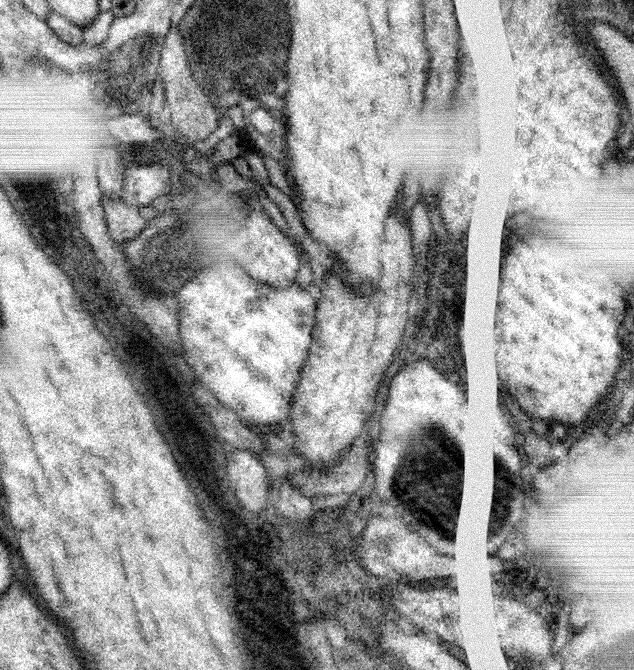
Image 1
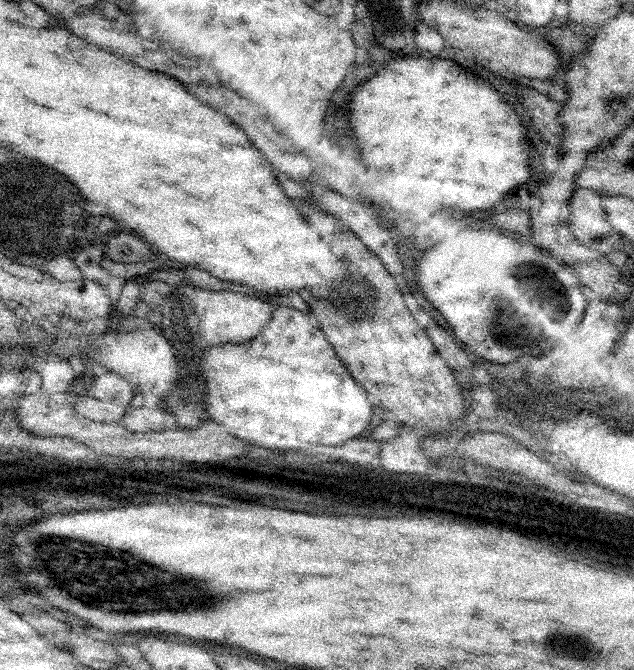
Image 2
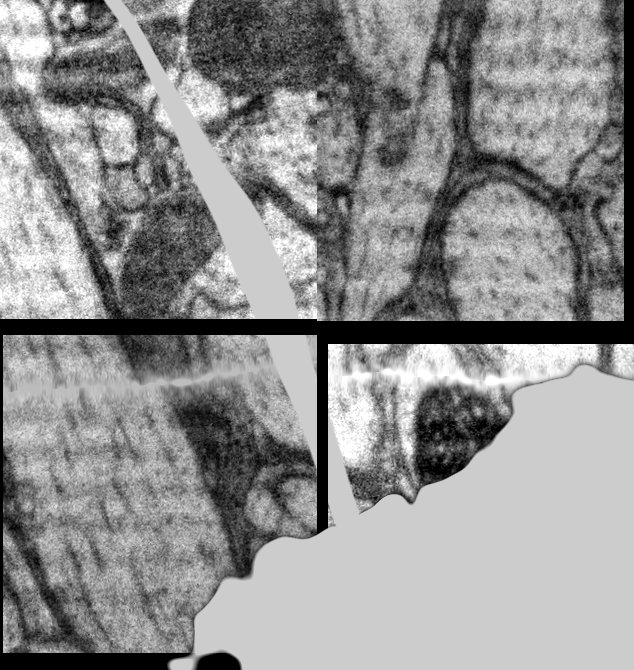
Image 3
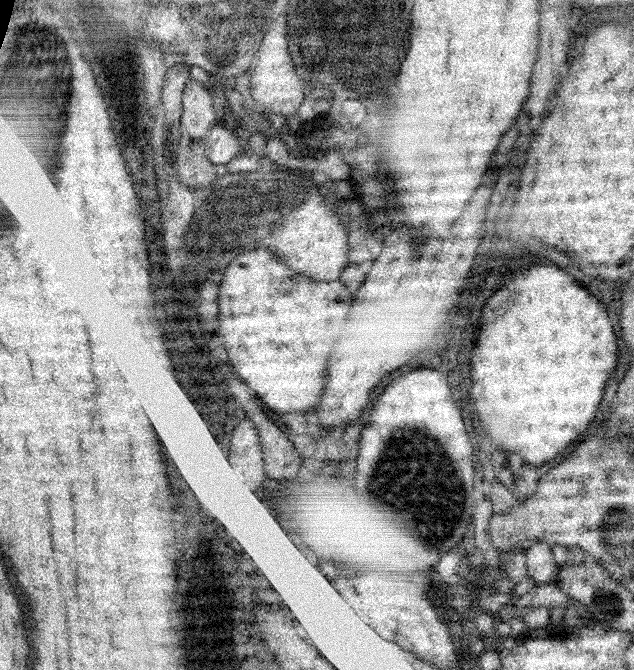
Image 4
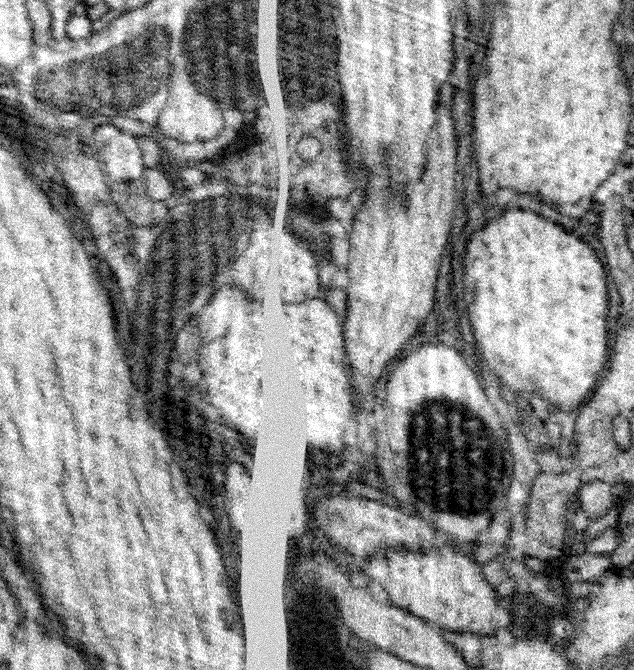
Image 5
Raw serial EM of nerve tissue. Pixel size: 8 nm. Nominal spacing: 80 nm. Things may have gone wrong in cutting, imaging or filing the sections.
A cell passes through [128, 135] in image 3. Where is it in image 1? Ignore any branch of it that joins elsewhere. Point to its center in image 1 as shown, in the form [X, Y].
[111, 168]

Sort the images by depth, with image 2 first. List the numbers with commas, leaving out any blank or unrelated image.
2, 1, 4, 5, 3

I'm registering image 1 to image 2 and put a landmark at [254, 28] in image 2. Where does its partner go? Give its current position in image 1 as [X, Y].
[553, 125]

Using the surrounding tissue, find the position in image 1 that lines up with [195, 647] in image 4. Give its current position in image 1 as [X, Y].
[263, 659]

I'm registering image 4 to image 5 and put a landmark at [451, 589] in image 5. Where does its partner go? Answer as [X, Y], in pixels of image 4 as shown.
[389, 595]

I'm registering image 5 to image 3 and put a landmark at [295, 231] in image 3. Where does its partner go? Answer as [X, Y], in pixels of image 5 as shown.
[285, 256]

